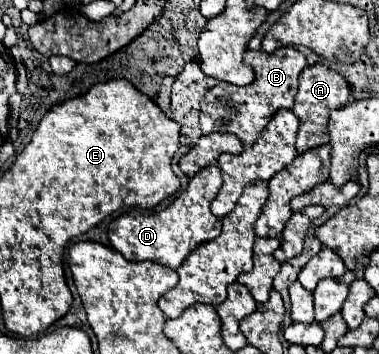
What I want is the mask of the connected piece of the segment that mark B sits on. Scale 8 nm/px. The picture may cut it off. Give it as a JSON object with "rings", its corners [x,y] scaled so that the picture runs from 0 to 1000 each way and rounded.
{"rings":[[[739,133],[718,155],[654,138],[644,150],[644,178],[670,195],[670,234],[628,251],[623,240],[575,229],[565,246],[554,246],[528,285],[528,359],[533,376],[617,376],[644,410],[665,410],[691,370],[686,359],[702,359],[697,347],[707,347],[734,308],[770,308],[786,257],[786,218],[807,189],[807,161],[776,133]]]}

